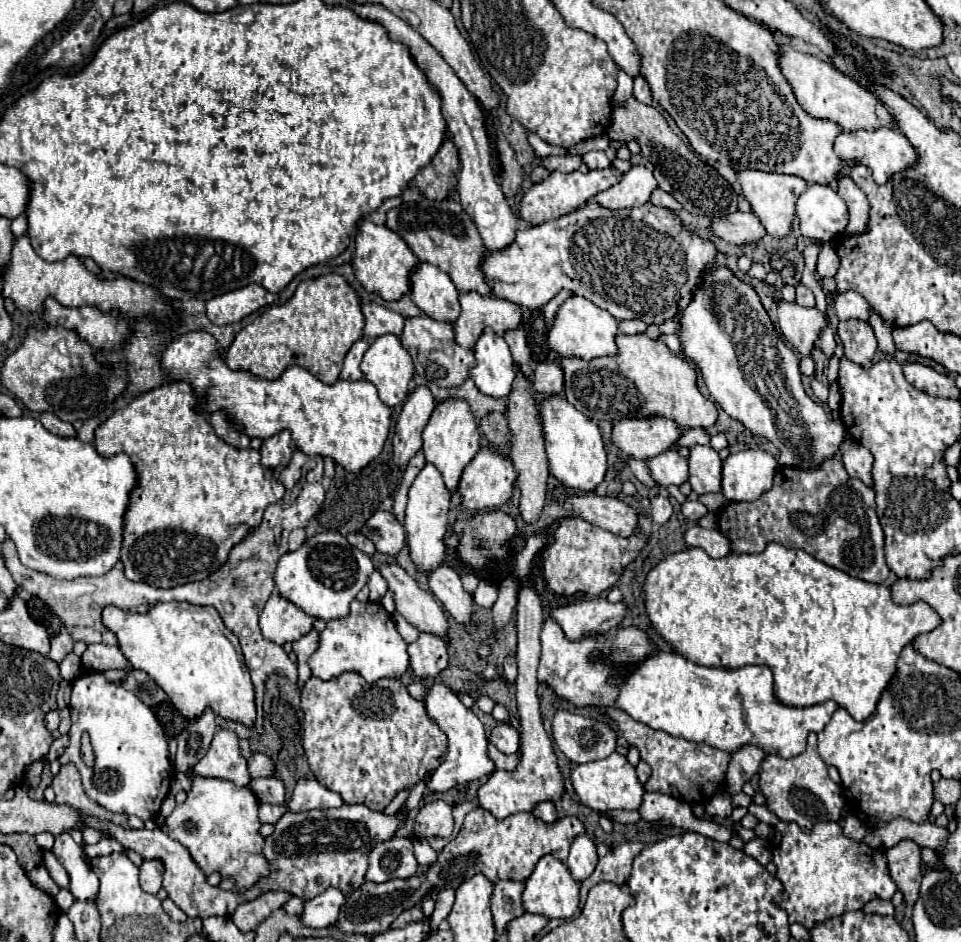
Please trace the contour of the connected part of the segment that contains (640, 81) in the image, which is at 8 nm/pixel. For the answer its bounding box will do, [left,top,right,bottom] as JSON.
[634,76,652,104]

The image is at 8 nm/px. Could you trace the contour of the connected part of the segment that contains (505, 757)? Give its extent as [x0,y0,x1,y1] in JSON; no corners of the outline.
[488,744,522,772]

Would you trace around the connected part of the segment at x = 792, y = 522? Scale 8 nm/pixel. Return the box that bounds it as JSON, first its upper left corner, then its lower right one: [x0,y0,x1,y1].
[718,458,890,584]

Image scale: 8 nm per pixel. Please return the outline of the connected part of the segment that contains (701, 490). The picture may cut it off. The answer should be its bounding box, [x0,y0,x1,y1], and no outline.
[688,446,722,496]

